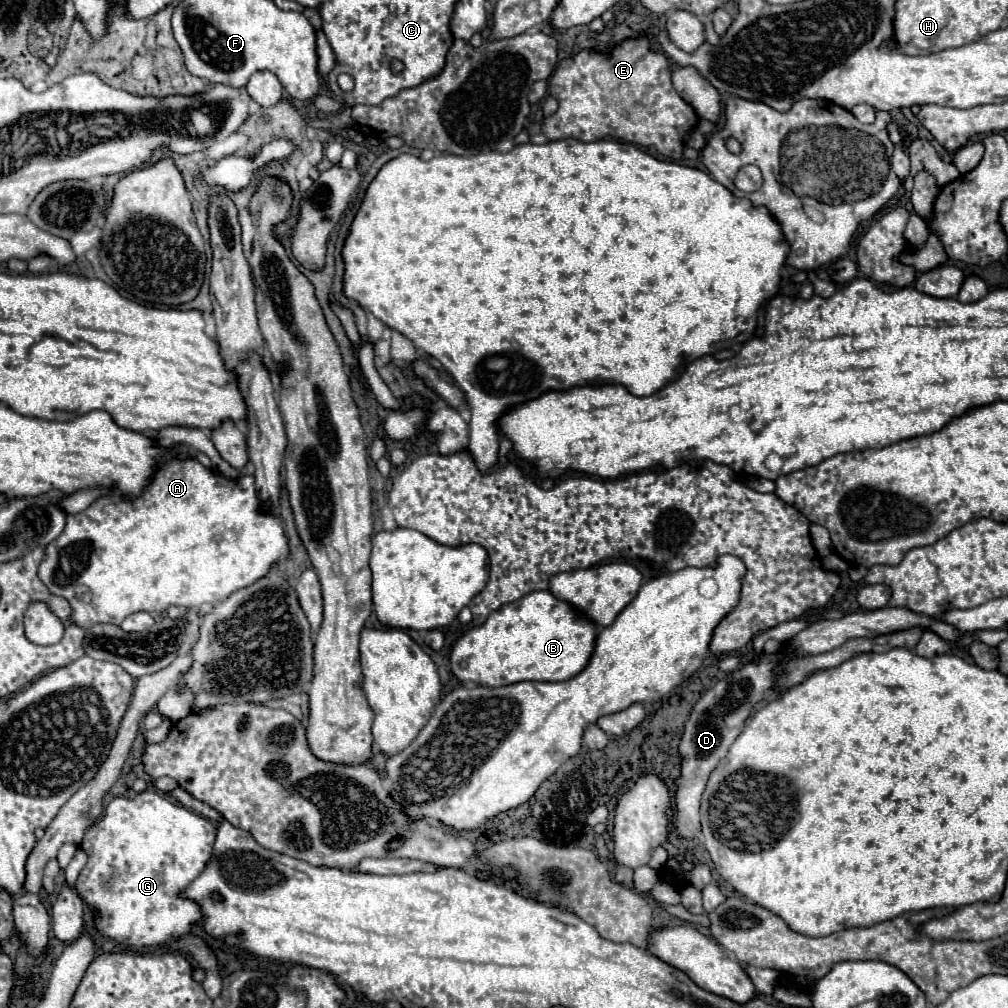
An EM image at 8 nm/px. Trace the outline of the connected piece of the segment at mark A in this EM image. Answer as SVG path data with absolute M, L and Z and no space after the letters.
M170 459L162 469L158 469L158 473L154 475L152 485L136 499L136 501L126 501L120 495L102 495L98 497L86 511L78 513L78 515L68 515L66 517L66 527L60 533L58 539L54 539L52 543L48 543L44 547L44 559L38 567L38 577L40 581L48 587L48 591L52 595L64 597L70 607L70 621L76 623L82 629L90 629L96 623L112 623L112 625L120 625L128 615L138 613L138 611L146 611L146 613L164 613L170 605L184 605L184 607L199 607L199 617L202 619L205 614L205 607L209 607L209 603L218 603L222 599L226 599L230 593L248 587L250 583L254 583L256 579L264 577L270 567L279 564L283 557L288 557L288 541L282 529L282 521L278 515L272 513L264 513L260 509L260 501L256 495L256 487L254 487L254 477L246 475L246 477L238 477L238 479L226 479L206 467L202 467L196 459Z

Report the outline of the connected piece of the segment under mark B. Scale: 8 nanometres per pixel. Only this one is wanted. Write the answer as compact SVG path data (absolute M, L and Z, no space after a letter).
M550 591L528 593L514 603L506 603L492 611L484 625L464 633L450 651L450 669L462 683L476 683L482 687L502 687L518 681L566 681L578 675L594 649L596 625L574 611L568 603L558 601Z

